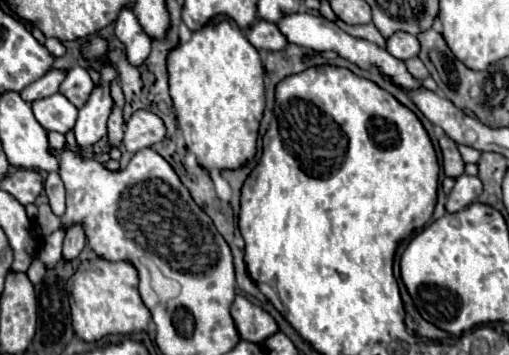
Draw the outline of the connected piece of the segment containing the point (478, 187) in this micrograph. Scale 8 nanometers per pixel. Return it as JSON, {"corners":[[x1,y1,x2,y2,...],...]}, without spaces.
{"corners":[[470,175,458,177,452,193,448,195,446,211,456,213,456,211,468,207,470,203,474,203,480,197,480,193,482,193,482,183,478,177,470,177]]}

